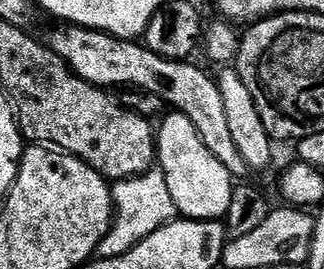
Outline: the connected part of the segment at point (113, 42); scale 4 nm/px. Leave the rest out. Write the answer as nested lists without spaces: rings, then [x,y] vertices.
[[[64,26],[57,36],[47,37],[46,43],[54,54],[64,59],[65,64],[86,82],[105,90],[123,88],[132,84],[135,88],[150,90],[158,99],[163,100],[169,109],[186,114],[198,130],[198,138],[206,142],[206,150],[214,154],[233,177],[240,178],[246,172],[242,154],[230,138],[230,125],[226,122],[226,109],[222,103],[222,90],[218,90],[216,76],[203,72],[198,65],[188,60],[167,60],[154,54],[143,43],[136,40],[123,40],[105,32],[95,32],[92,28]]]

